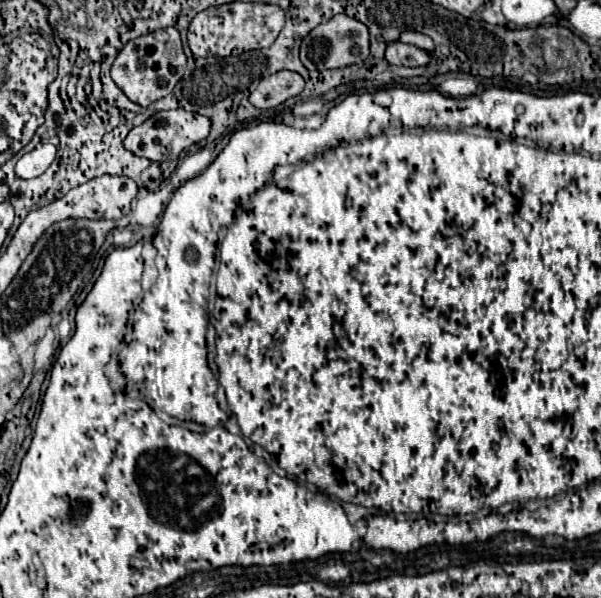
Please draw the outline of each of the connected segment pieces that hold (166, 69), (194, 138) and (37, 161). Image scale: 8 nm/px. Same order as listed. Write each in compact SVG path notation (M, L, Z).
M175 28L157 30L153 34L139 36L125 44L125 48L119 52L119 56L113 62L111 78L131 102L139 106L149 106L151 102L173 92L175 84L183 78L185 62L187 58L183 54L179 32Z
M167 110L167 112L157 112L149 120L145 120L141 126L135 126L123 140L123 146L135 156L143 156L153 162L175 160L181 154L181 150L207 138L209 130L211 130L211 120L201 114L193 114L185 110Z
M41 144L41 146L37 146L35 150L23 154L17 160L15 174L19 178L35 178L35 176L41 176L51 166L51 162L55 160L55 152L57 152L57 148L53 144Z

